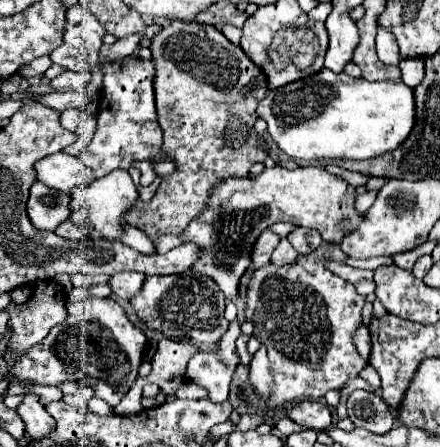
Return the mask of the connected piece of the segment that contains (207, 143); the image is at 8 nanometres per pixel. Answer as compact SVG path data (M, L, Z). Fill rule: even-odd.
M173 21L153 35L151 61L155 63L155 105L165 133L161 151L175 161L177 171L161 181L151 201L135 201L133 207L129 207L125 221L133 227L139 227L155 241L155 235L165 231L183 231L205 205L205 195L209 195L209 187L213 187L217 179L225 179L225 175L249 175L251 165L265 161L267 153L257 149L257 133L253 125L257 121L255 107L267 95L267 83L265 75L261 75L259 67L255 67L253 61L243 55L239 45L229 43L219 29L201 23L197 25L195 21L191 25L189 21Z

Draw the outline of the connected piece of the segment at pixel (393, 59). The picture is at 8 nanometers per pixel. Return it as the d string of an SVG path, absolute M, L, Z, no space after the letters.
M379 27L379 33L377 33L377 55L383 63L399 65L399 61L401 61L399 47L397 47L397 41L395 41L393 33L385 31L383 27Z

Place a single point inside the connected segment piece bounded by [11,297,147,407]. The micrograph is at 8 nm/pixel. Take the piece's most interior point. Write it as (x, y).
(97, 345)

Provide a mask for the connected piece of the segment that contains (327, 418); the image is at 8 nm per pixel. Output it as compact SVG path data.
M301 401L299 405L291 405L285 409L287 417L295 423L301 423L305 427L313 427L317 431L331 425L331 413L325 403L321 401Z

